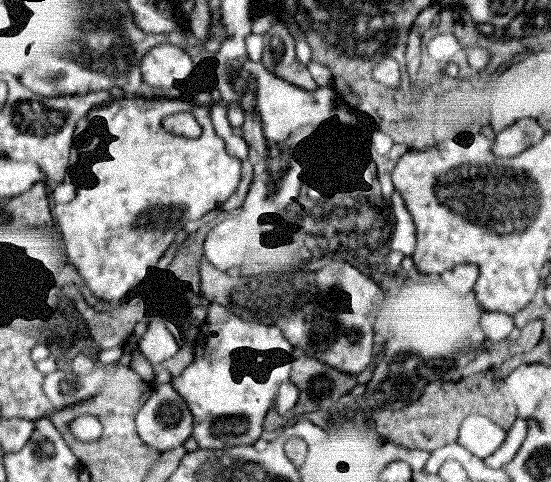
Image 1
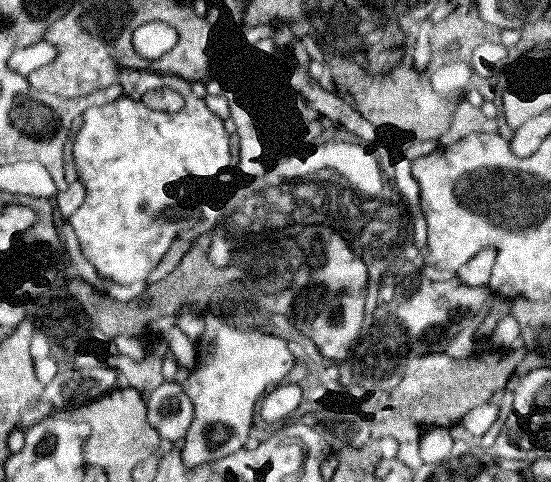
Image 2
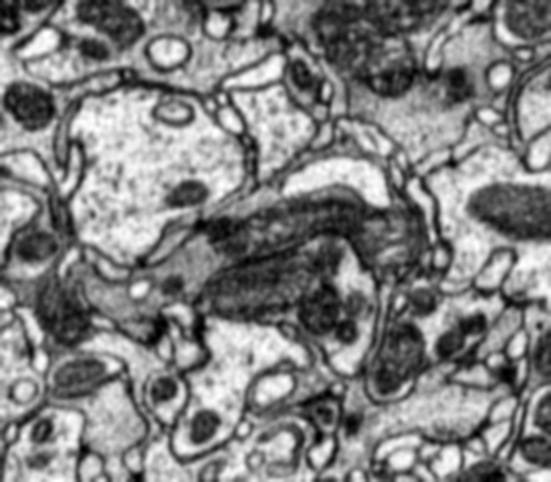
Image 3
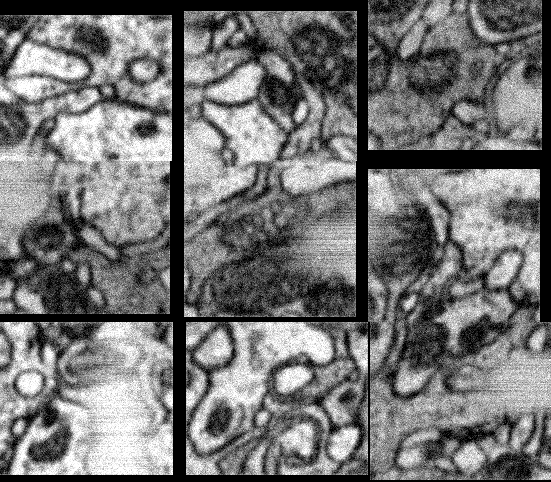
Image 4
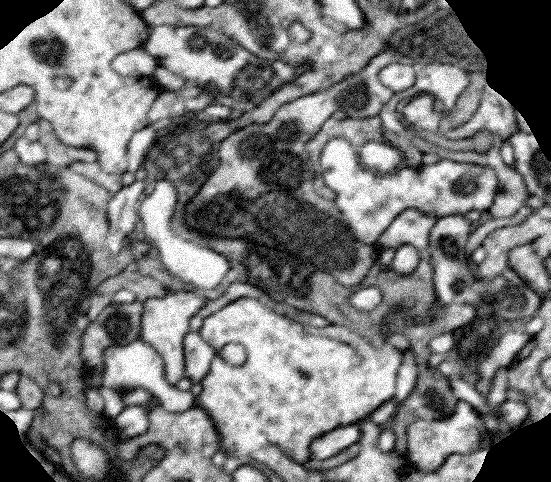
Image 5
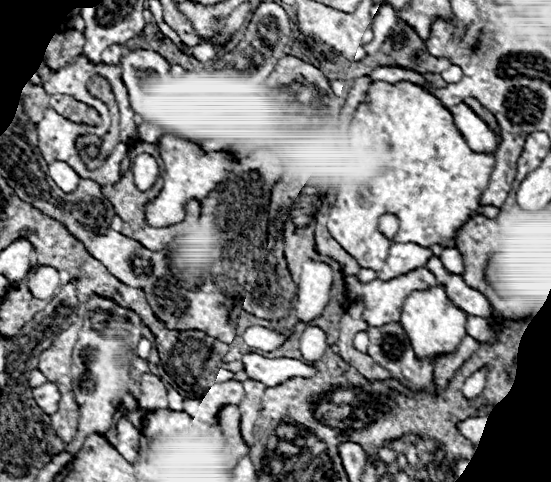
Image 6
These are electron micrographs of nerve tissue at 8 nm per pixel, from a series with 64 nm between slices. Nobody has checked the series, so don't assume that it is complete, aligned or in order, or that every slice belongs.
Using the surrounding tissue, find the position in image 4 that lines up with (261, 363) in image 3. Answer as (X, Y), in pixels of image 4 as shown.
(279, 353)

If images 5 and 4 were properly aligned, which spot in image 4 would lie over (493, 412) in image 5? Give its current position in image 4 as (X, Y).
(9, 274)

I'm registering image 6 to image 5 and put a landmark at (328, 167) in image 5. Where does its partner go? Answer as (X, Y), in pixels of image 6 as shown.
(171, 220)

